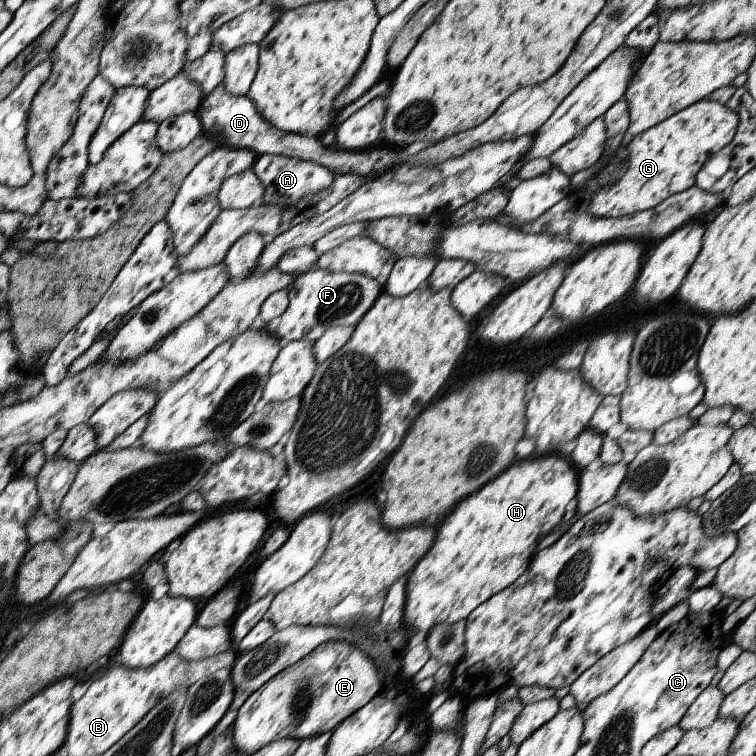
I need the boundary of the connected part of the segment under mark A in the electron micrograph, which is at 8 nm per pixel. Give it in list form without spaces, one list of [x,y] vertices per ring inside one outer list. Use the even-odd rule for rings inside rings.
[[[270,153],[258,156],[252,170],[265,186],[263,204],[284,204],[286,206],[296,205],[307,195],[329,189],[335,177],[329,168],[318,163]]]

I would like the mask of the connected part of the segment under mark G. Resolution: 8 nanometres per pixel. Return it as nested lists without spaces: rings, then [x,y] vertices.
[[[702,99],[688,108],[673,114],[652,128],[635,136],[628,145],[629,155],[625,159],[625,173],[615,183],[609,183],[591,196],[588,210],[598,218],[616,218],[654,208],[663,200],[695,185],[696,175],[702,165],[719,150],[732,142],[737,133],[739,114],[721,102]]]

